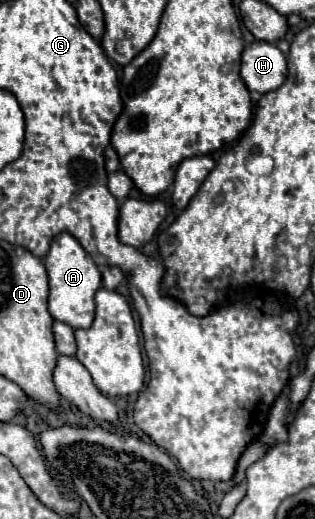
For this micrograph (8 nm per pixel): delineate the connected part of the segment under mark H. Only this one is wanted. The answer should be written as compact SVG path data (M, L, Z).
M254 41L242 53L242 71L240 71L248 91L268 93L278 89L288 77L284 53L266 41Z

